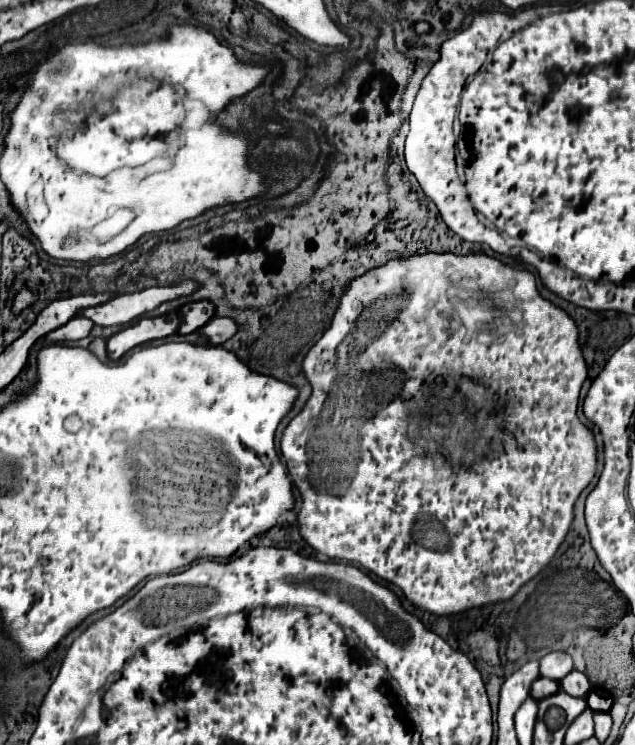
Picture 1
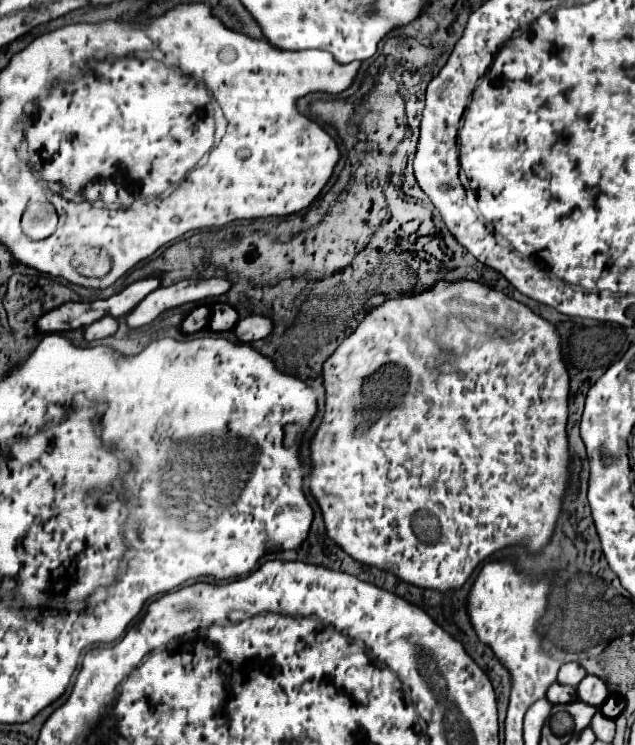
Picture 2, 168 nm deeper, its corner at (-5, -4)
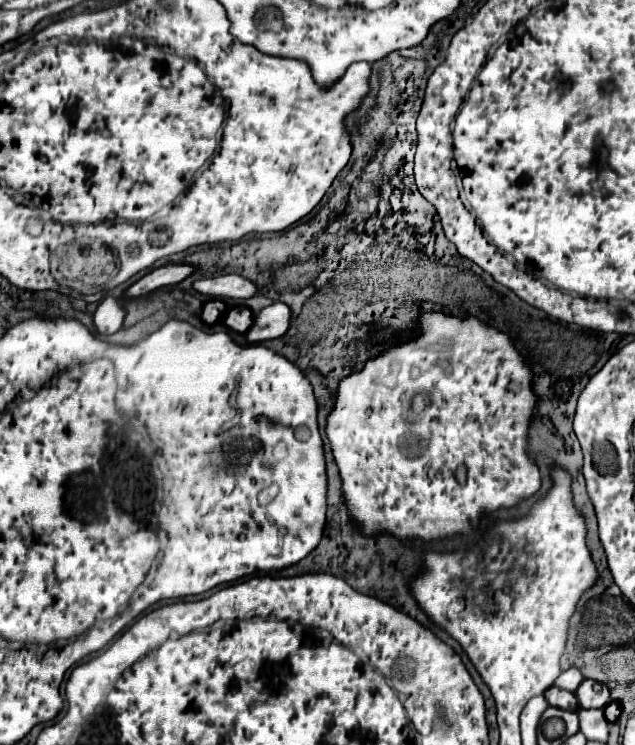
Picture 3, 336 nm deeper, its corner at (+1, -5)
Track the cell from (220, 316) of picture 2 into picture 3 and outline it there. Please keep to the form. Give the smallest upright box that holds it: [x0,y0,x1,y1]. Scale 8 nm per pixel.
[224,306,254,334]

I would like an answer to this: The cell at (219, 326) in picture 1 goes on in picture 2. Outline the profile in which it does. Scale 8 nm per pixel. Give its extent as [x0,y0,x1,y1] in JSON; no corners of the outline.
[236,315,272,343]

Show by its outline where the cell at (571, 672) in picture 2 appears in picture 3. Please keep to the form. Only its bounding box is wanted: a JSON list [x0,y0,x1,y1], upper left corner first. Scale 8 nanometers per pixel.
[556,668,584,692]

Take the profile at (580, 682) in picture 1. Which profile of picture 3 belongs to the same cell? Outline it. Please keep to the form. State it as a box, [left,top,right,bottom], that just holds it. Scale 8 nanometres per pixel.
[576,680,610,708]

